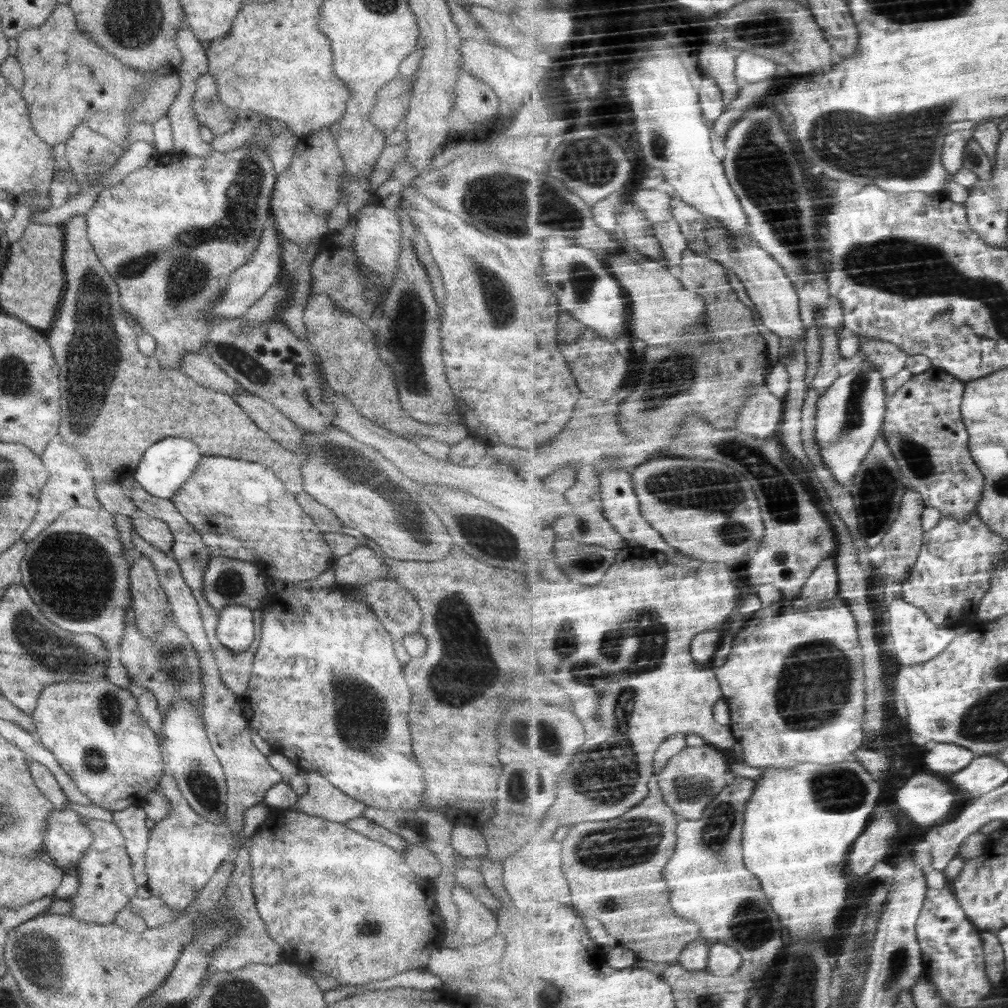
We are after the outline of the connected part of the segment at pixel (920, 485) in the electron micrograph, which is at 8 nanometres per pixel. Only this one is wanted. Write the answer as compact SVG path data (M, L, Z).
M944 369L924 371L914 376L890 398L885 430L882 431L886 433L894 457L900 461L900 466L912 488L924 496L926 506L938 508L944 517L956 516L962 524L978 513L986 488L986 475L972 455L970 431L962 413L966 390L968 390L968 381L962 380L954 373Z

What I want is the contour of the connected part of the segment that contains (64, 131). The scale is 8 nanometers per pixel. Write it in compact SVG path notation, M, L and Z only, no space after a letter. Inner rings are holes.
M56 3L50 17L44 23L38 27L28 27L18 35L17 44L16 60L24 74L24 85L20 91L27 102L32 130L36 132L38 139L52 147L60 143L66 144L80 124L86 124L90 130L106 136L113 144L124 145L128 139L126 134L130 130L130 124L144 122L153 125L156 120L167 114L180 90L180 77L176 72L136 71L112 53L108 53L102 45L86 37L78 30L75 14L69 3ZM142 88L148 88L148 91L138 101L138 92Z

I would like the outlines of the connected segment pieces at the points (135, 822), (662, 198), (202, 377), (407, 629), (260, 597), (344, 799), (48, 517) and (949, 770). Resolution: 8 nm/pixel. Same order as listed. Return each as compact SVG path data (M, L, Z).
M130 805L124 810L113 813L113 822L120 828L125 840L125 848L132 864L132 876L134 876L136 886L144 886L148 881L148 874L146 874L145 868L145 852L148 846L149 829L146 826L146 818L145 810L136 805Z
M638 189L634 192L636 206L641 206L652 224L668 222L675 219L674 195L656 189Z
M186 352L182 356L180 371L216 392L228 394L234 399L234 394L240 390L239 382L228 376L220 366L212 362L206 352Z
M376 578L364 585L364 596L376 620L394 641L421 628L422 613L418 601L399 581Z
M226 556L210 558L208 568L202 576L202 583L204 583L204 597L218 612L230 605L246 605L251 609L264 607L270 596L266 586L267 577L259 571L258 567L252 563Z
M304 769L299 770L298 775L304 776L307 790L299 795L298 801L289 810L318 816L330 822L345 823L362 817L362 812L368 807L366 803L353 799L336 788L318 771Z
M56 434L46 450L42 453L41 461L44 463L44 467L48 469L48 480L46 484L40 490L38 497L38 512L30 523L28 530L24 532L22 538L28 542L38 536L38 533L42 532L42 529L46 529L48 525L52 524L62 512L72 508L74 506L88 507L96 510L102 509L98 497L96 497L95 486L96 480L86 456L82 455L80 451L72 447L70 444L64 444L62 438Z
M939 743L927 753L929 771L951 776L970 767L978 755L969 748L954 743Z

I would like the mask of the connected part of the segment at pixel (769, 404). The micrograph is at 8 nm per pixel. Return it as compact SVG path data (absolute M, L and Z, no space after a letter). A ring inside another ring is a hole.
M764 383L756 395L748 397L744 409L740 411L737 429L760 439L778 435L784 424L784 402L785 397L775 396L770 386Z

